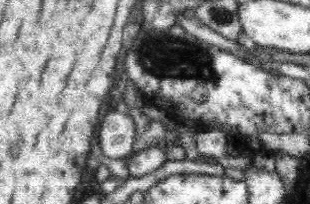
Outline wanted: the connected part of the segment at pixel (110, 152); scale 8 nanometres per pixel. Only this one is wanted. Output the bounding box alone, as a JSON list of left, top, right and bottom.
[98,108,137,159]

